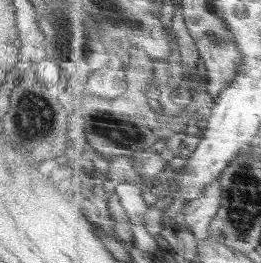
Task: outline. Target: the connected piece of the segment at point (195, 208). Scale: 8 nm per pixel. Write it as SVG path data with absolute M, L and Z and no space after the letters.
M221 178L209 185L205 196L193 200L185 208L185 221L188 228L198 240L212 237L211 228L214 219L218 216L222 207L222 184Z

